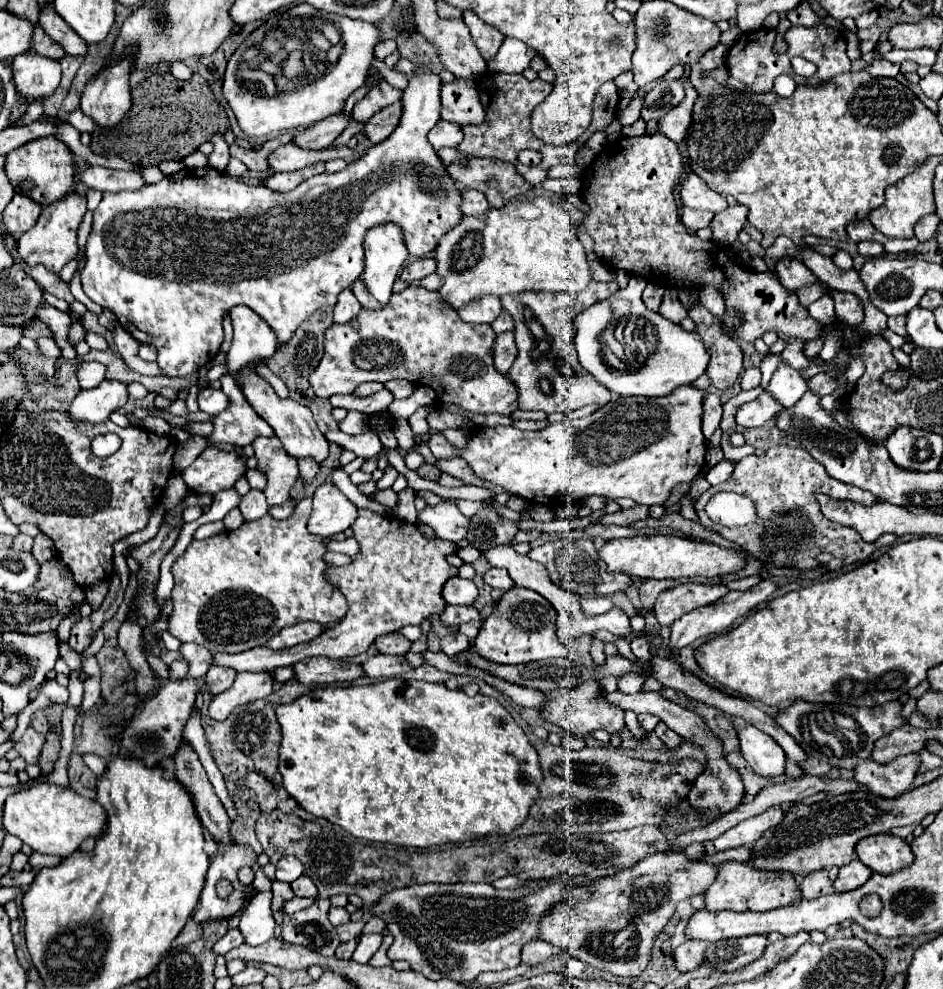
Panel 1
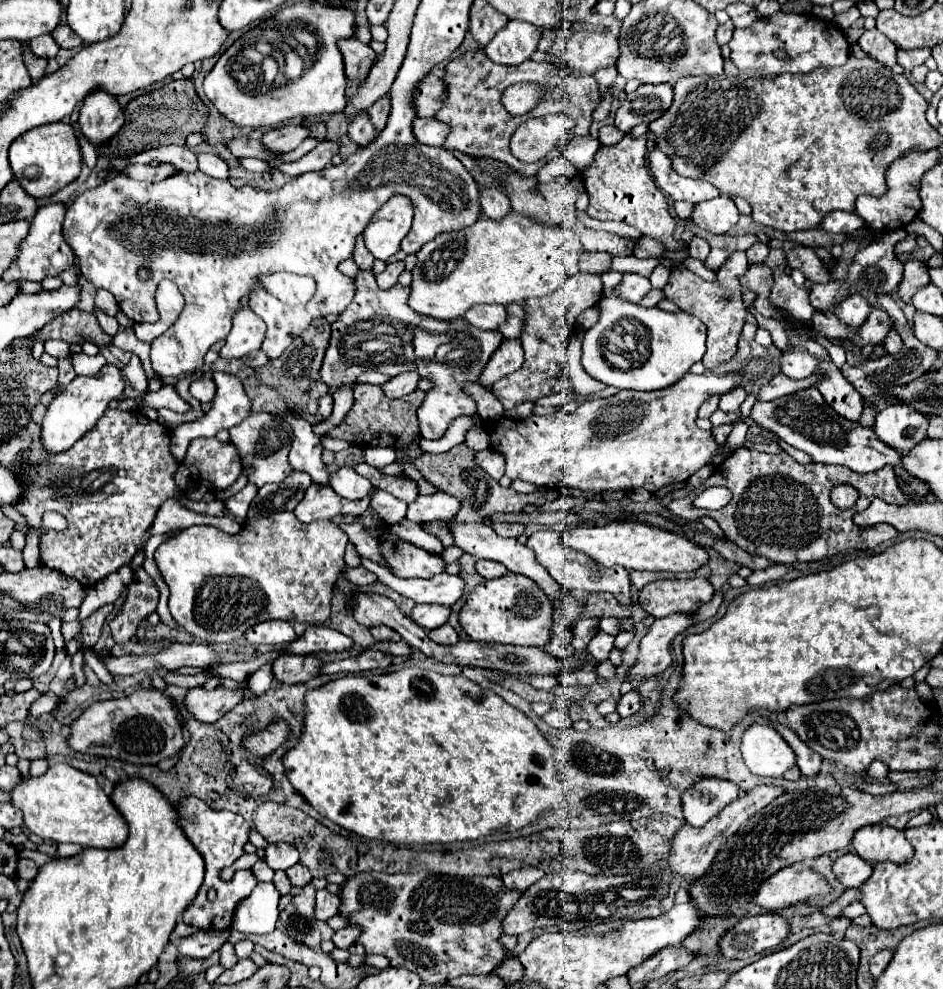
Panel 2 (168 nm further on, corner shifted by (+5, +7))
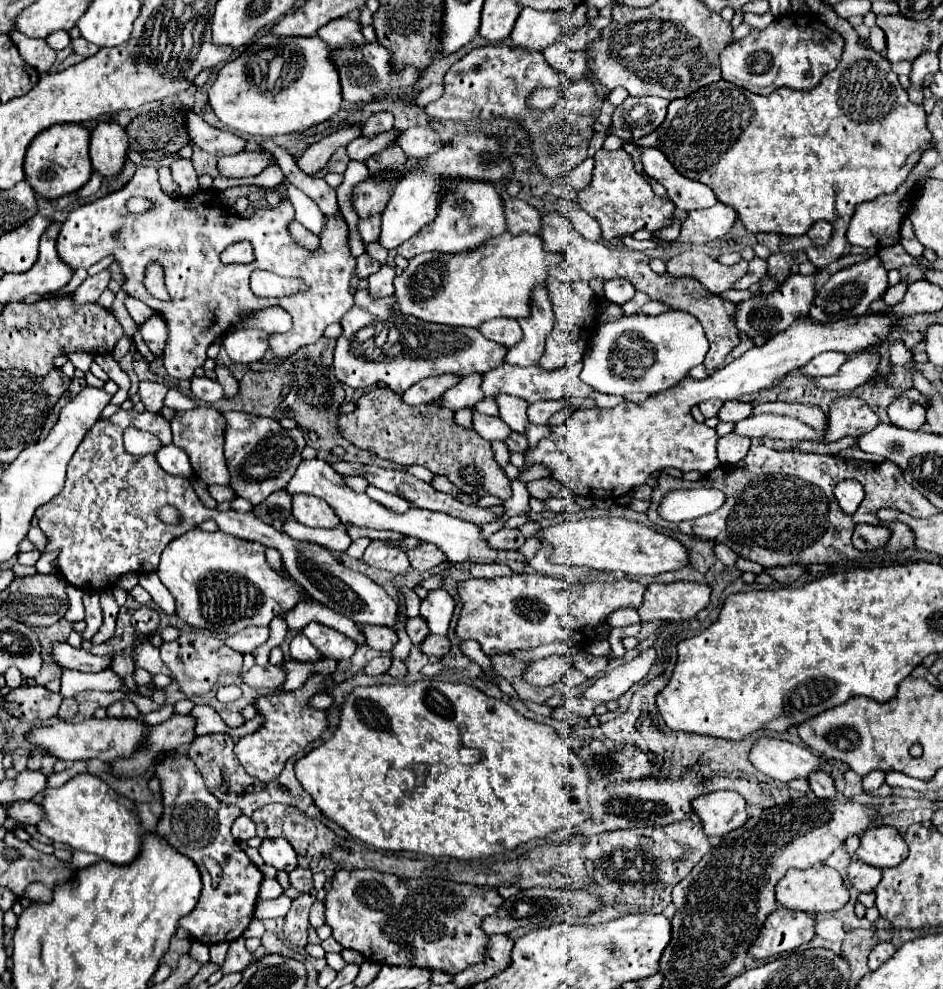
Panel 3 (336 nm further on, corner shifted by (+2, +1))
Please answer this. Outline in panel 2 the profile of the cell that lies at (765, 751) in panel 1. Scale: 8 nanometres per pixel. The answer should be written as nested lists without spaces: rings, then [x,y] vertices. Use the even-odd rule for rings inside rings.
[[[753,723],[741,739],[741,753],[745,765],[755,775],[781,777],[795,765],[795,753],[783,741],[783,737],[769,725]]]

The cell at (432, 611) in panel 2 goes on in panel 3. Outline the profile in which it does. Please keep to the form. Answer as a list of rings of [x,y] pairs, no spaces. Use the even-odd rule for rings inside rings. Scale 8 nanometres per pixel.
[[[420,617],[408,619],[408,623],[406,623],[406,631],[408,631],[408,635],[410,635],[410,639],[412,639],[412,645],[414,645],[414,647],[418,647],[418,645],[426,639],[426,635],[428,635],[426,621],[422,621]]]

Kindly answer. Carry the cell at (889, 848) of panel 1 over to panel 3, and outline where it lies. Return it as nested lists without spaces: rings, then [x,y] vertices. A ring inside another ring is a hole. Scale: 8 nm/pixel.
[[[880,825],[862,833],[856,855],[860,861],[872,867],[886,869],[900,865],[908,857],[908,845],[896,827]]]

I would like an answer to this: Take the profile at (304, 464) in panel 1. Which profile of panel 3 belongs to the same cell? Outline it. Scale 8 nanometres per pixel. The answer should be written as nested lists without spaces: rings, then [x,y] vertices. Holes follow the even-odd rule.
[[[282,489],[278,493],[272,493],[266,501],[262,501],[262,505],[256,505],[254,515],[258,519],[266,521],[268,525],[272,525],[276,519],[288,519],[290,517],[290,501],[292,501],[292,495]]]

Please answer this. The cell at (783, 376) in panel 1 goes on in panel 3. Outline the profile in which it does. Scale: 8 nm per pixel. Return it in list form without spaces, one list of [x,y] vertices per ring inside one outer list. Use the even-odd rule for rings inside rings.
[[[828,351],[828,353],[822,353],[818,357],[814,357],[814,361],[810,361],[804,371],[810,375],[810,377],[822,377],[822,375],[834,375],[842,363],[848,359],[846,353],[838,353],[838,351]]]

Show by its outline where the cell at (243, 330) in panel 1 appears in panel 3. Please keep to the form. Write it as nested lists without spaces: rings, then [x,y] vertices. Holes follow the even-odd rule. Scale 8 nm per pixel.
[[[240,329],[224,337],[226,347],[234,363],[254,363],[260,361],[268,349],[268,333],[260,329]]]

